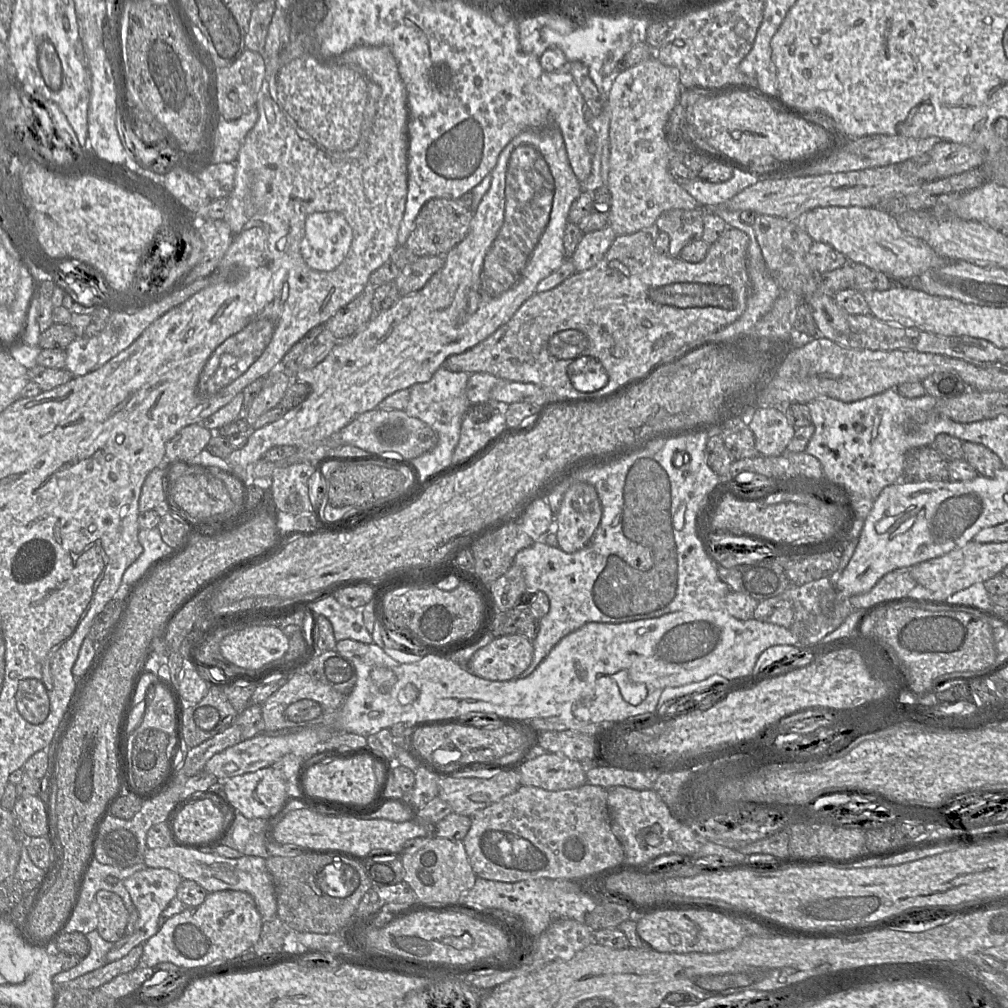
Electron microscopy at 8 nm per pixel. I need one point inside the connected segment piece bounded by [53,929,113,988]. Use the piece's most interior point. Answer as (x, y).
(96, 958)

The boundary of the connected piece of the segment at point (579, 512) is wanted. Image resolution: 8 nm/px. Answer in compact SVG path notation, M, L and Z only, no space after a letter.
M586 482L572 484L556 515L558 547L566 553L586 547L601 517L602 505L595 487Z

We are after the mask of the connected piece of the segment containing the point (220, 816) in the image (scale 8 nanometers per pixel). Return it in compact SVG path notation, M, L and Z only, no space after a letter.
M209 799L187 804L176 815L176 836L191 843L211 843L220 840L227 829L225 811Z

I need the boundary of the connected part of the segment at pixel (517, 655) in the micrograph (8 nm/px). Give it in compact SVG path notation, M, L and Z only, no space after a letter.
M524 635L495 637L477 650L467 667L475 675L492 680L508 681L523 673L534 655L533 642Z

